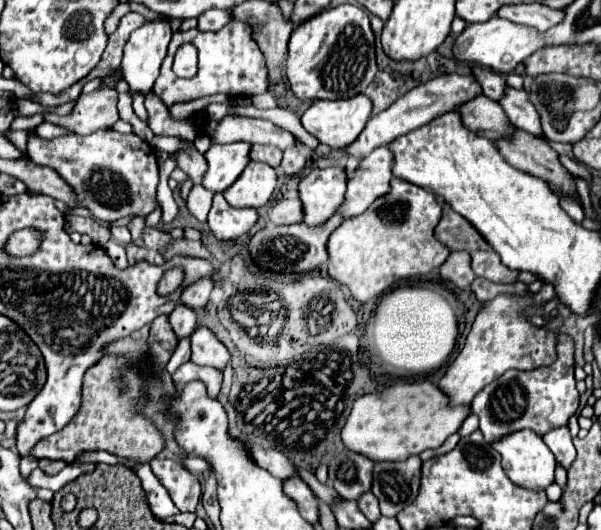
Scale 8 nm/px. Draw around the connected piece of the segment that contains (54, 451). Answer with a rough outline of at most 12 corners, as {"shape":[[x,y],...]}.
{"shape":[[106,357],[82,405],[36,459],[102,449],[138,461],[164,447],[136,401],[144,371]]}

